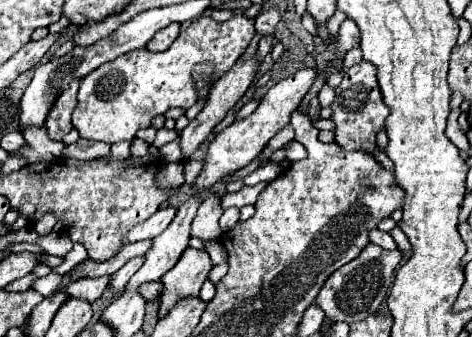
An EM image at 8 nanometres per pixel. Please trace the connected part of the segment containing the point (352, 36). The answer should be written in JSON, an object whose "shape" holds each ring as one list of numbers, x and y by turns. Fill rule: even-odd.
{"shape":[[344,20,342,26,340,26,340,32,338,32,338,40,336,40,336,52,340,56,344,56,354,44,360,42,360,36,358,36,358,26,352,22,352,20]]}

